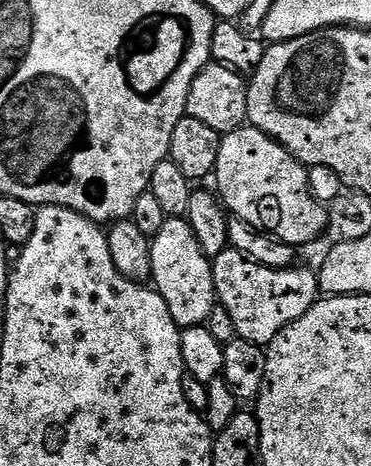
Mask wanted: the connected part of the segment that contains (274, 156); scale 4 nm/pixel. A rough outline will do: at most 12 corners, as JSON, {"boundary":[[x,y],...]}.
{"boundary":[[259,129],[223,136],[231,218],[301,247],[327,232],[307,166]]}

